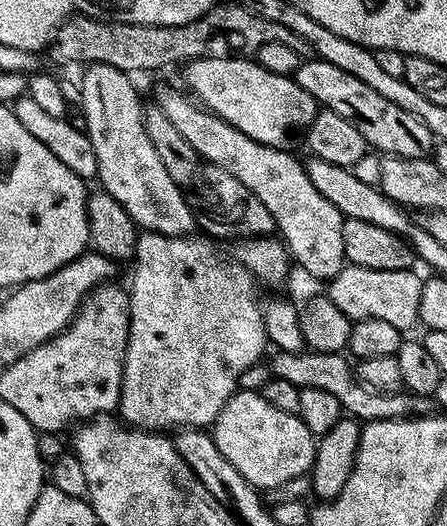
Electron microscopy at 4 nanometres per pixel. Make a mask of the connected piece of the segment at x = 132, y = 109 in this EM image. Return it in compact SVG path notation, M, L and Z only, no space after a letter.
M104 63L90 64L84 71L87 72L79 83L79 101L82 122L89 141L93 141L93 153L97 153L98 186L113 196L144 232L156 231L162 235L194 232L195 219L183 196L184 188L169 177L165 165L161 165L161 157L157 157L157 149L149 142L149 133L145 133L144 104L139 103L139 95L131 84L132 76Z

